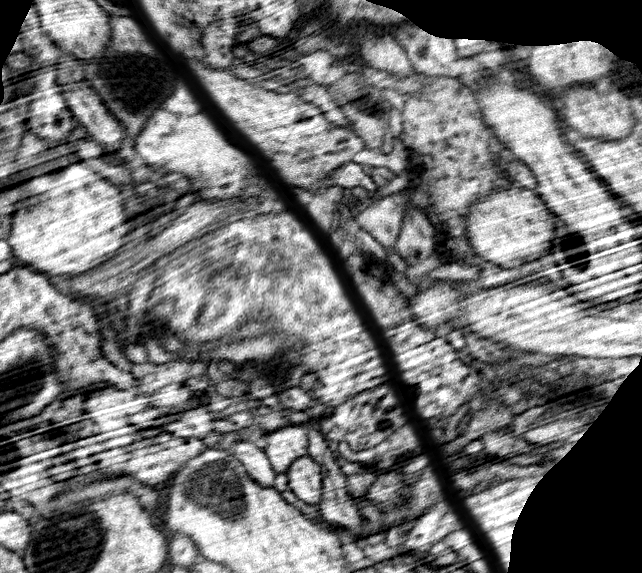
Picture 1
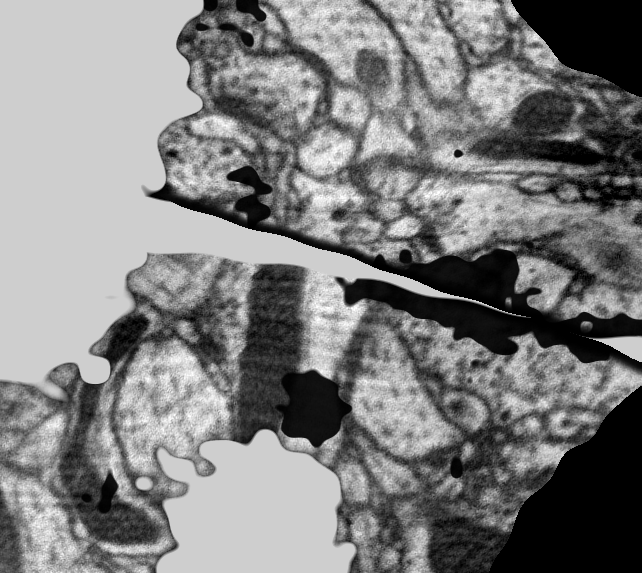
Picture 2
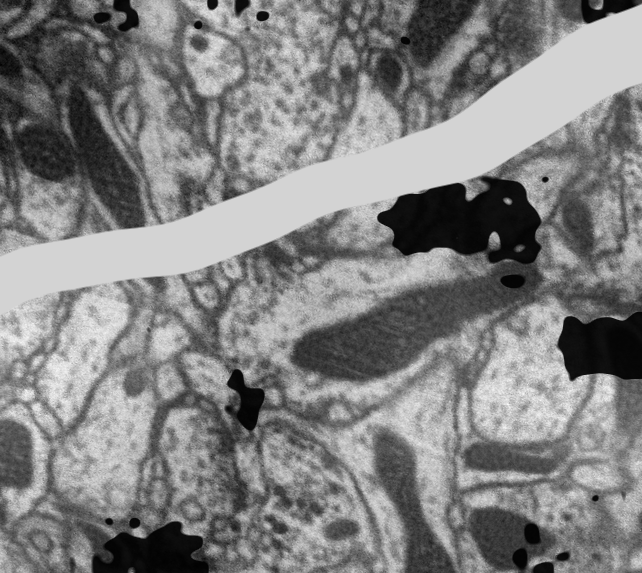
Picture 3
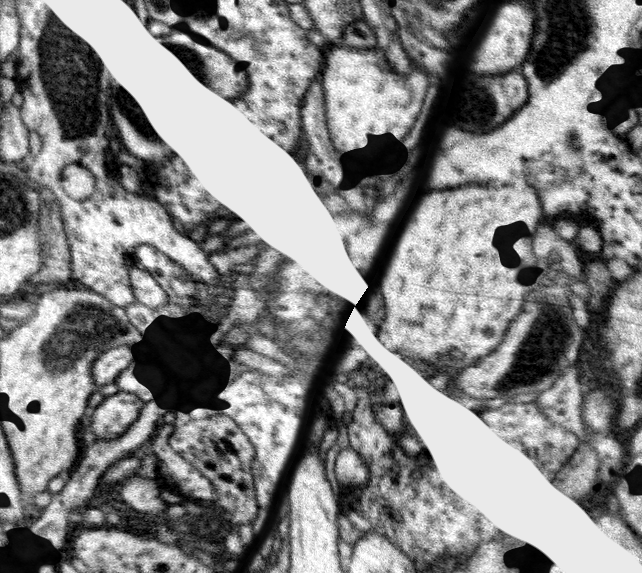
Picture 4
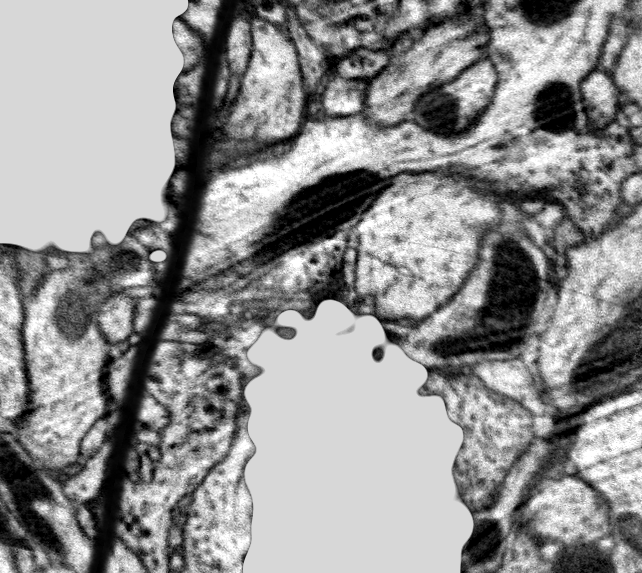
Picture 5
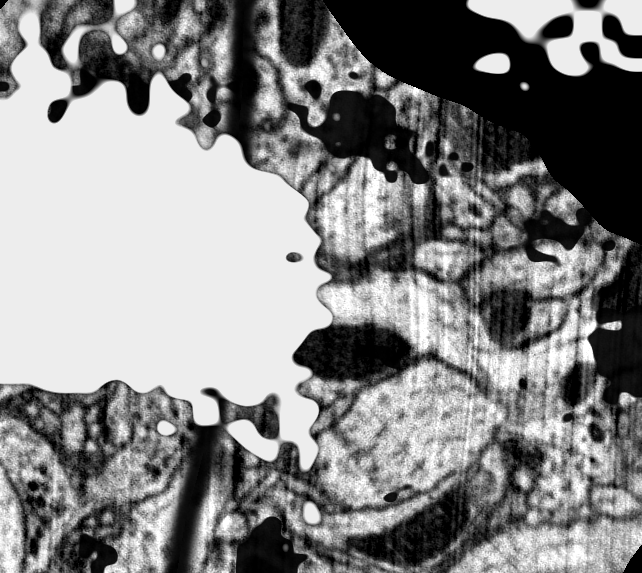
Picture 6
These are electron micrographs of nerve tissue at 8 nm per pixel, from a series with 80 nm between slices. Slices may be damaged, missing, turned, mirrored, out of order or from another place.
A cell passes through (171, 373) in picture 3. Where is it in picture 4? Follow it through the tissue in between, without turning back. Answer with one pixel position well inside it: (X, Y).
(111, 363)

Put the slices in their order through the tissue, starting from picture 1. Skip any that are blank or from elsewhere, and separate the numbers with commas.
1, 4, 6, 5, 2, 3

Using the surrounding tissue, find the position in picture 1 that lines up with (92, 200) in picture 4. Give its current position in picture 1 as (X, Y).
(81, 457)

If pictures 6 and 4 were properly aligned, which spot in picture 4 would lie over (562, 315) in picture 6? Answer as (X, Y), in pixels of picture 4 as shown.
(521, 89)

